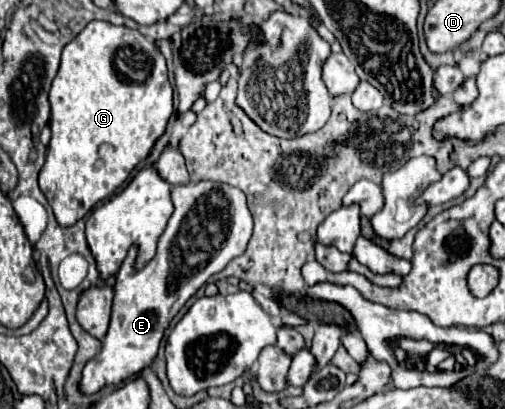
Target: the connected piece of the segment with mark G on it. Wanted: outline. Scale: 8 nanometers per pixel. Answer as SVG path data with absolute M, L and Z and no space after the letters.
M92 20L92 22L64 48L58 76L54 78L54 82L51 84L49 102L51 108L49 126L52 136L48 144L48 150L46 150L46 162L44 162L42 170L40 170L40 190L44 192L48 204L52 206L52 212L56 214L58 224L60 224L60 226L74 226L74 222L78 222L80 218L84 218L98 200L108 198L116 188L120 188L120 186L128 180L130 172L138 166L138 162L142 162L144 158L150 156L156 140L164 134L166 124L168 124L168 118L172 116L172 86L170 86L170 82L168 82L168 72L166 72L164 56L162 56L162 52L158 50L158 46L156 46L154 42L150 42L146 36L142 36L138 30L130 30L130 28L126 28L126 26L114 26L114 24L110 24L110 22Z

